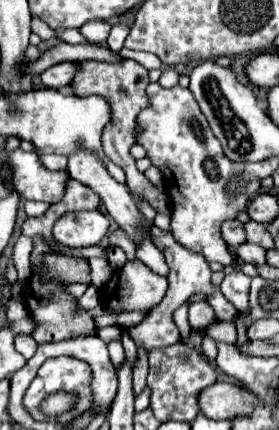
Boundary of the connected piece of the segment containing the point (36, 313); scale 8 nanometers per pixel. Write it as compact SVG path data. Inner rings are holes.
M32 276L30 278L30 284L28 284L28 290L26 290L26 296L24 296L24 302L28 306L28 312L32 316L32 320L38 324L36 332L34 332L34 340L36 342L44 342L44 340L64 340L68 336L86 336L86 334L94 334L92 328L94 328L94 322L88 314L78 314L74 316L72 310L76 308L76 302L72 296L60 292L62 284L42 284L38 280L38 276Z

